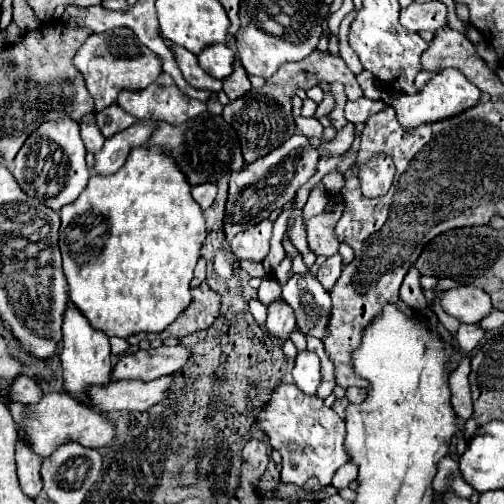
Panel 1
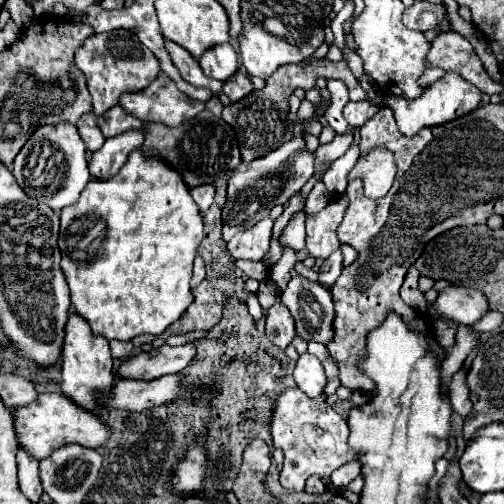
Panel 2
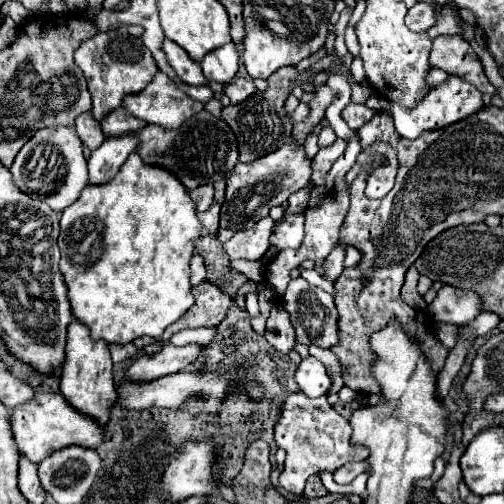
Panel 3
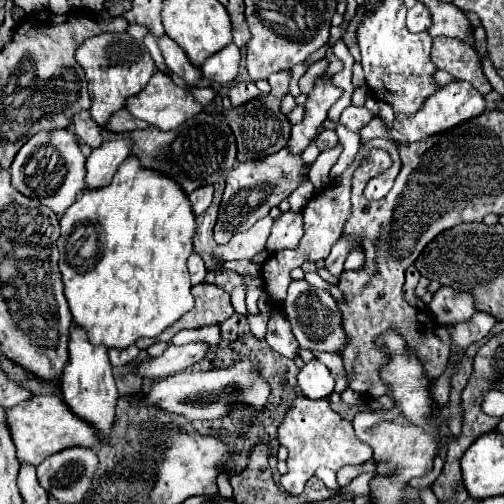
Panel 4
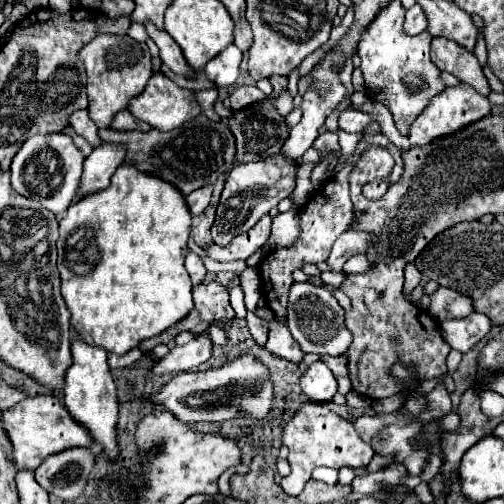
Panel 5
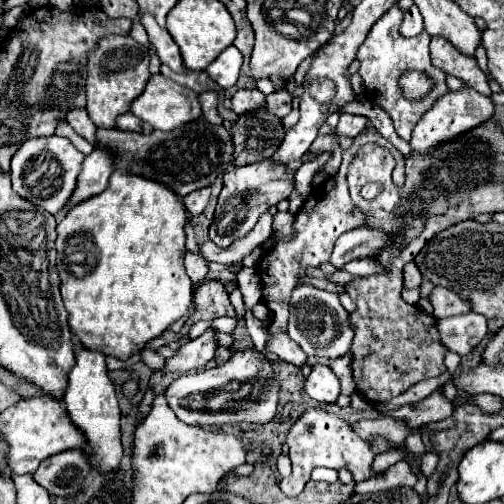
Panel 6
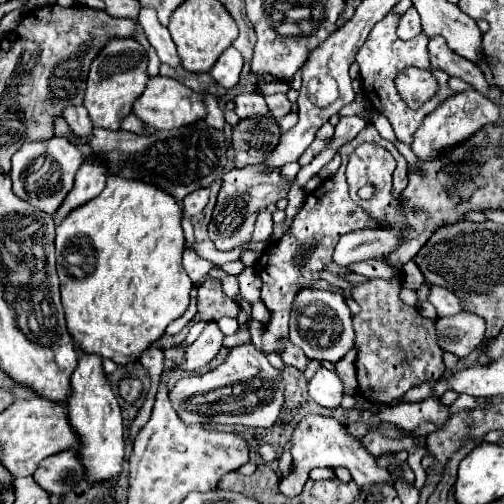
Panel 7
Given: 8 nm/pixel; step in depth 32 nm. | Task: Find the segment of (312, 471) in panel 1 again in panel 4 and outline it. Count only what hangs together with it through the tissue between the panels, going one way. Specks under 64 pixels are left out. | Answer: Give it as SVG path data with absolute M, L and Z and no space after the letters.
M306 396L292 398L292 404L286 412L284 422L278 426L278 442L288 450L288 472L280 476L280 486L292 494L298 496L304 490L304 484L318 468L330 468L340 470L344 464L362 464L372 458L372 448L368 444L360 444L360 440L354 438L354 428L348 420L344 420L338 412L330 408L328 400L310 400Z

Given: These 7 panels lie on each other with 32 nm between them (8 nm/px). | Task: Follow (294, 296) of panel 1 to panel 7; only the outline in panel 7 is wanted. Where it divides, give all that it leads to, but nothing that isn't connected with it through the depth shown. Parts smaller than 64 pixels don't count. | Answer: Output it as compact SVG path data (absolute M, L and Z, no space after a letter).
M302 288L296 292L292 302L292 316L290 316L290 340L304 350L308 358L314 360L340 360L354 344L352 332L352 314L344 304L344 296L330 292L330 290L316 290L316 288Z

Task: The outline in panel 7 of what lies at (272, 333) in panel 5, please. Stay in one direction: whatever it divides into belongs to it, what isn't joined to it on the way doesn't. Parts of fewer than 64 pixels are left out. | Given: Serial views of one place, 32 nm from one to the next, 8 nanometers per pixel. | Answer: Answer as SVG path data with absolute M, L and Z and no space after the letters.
M280 338L278 344L280 344L280 346L278 346L280 358L284 360L284 364L290 364L290 366L294 366L294 368L298 368L298 370L304 370L304 368L306 368L308 358L304 356L304 352L302 352L296 344L292 344L288 338Z

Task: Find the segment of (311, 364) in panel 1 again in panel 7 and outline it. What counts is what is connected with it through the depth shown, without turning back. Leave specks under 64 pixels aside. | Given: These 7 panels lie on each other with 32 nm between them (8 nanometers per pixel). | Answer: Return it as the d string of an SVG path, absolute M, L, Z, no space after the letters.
M320 366L308 380L308 394L324 408L338 408L342 398L342 382L332 370Z

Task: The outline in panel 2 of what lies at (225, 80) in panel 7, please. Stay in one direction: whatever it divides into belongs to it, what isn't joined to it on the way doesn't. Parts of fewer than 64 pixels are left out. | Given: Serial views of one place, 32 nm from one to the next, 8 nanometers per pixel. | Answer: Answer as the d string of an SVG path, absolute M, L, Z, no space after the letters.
M220 44L220 46L212 46L208 48L202 56L200 56L200 68L204 70L206 76L216 78L220 82L228 80L228 76L232 76L238 68L238 56L236 50L230 44Z

